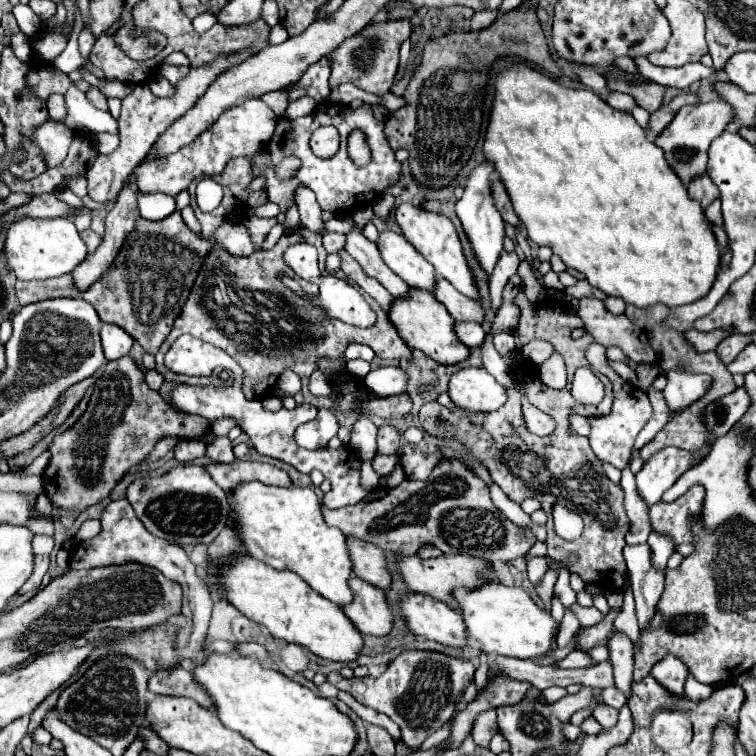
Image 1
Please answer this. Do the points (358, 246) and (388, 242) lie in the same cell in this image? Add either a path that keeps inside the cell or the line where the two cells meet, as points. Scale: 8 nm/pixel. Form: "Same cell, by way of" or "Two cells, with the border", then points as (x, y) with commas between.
Two cells, with the border (377, 243), (378, 250), (388, 268), (404, 280), (411, 289)

